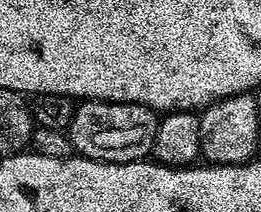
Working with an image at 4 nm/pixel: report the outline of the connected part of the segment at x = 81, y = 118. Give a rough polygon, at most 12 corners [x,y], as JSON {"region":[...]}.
{"region":[[83,99],[73,151],[101,164],[153,153],[159,113],[143,104]]}

